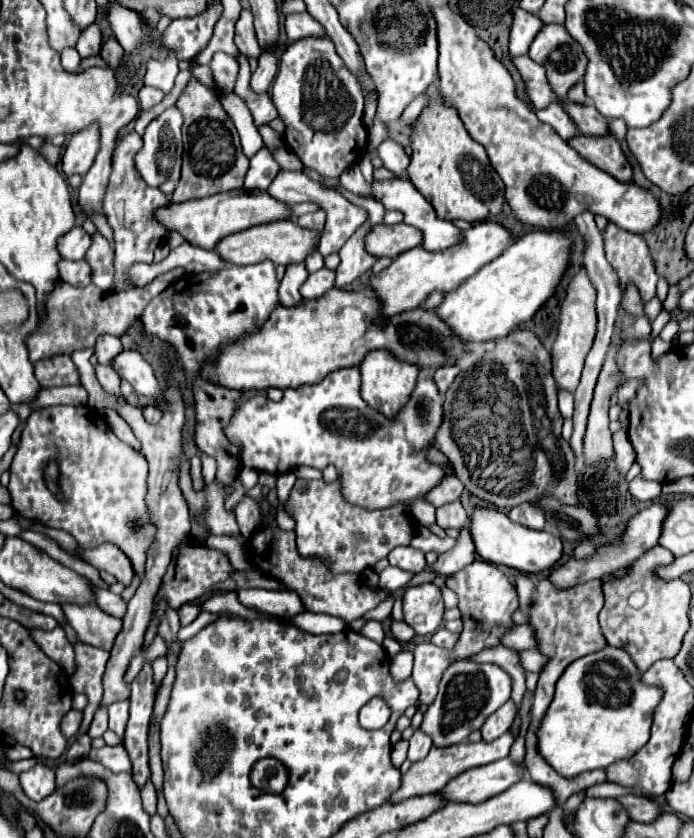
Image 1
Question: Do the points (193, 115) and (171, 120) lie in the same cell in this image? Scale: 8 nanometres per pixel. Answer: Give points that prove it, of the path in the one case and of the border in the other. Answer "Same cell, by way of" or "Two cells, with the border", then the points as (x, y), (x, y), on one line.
Two cells, with the border (175, 106), (183, 117), (181, 128), (183, 137), (181, 177), (176, 184)

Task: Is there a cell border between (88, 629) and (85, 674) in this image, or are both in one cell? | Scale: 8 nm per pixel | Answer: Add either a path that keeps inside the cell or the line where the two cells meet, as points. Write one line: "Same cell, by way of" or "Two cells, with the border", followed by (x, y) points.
Two cells, with the border (78, 640), (80, 640), (82, 643), (86, 643), (86, 645), (91, 645), (92, 647), (99, 647), (100, 649), (105, 649), (107, 652), (109, 652)

